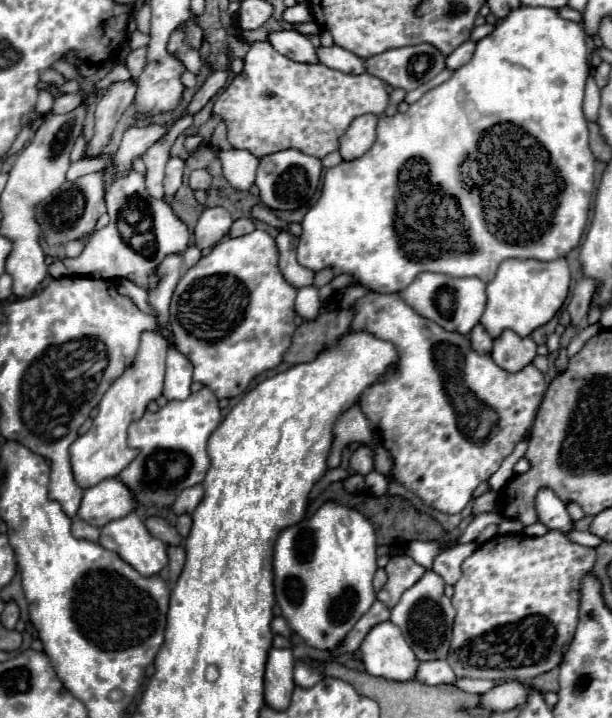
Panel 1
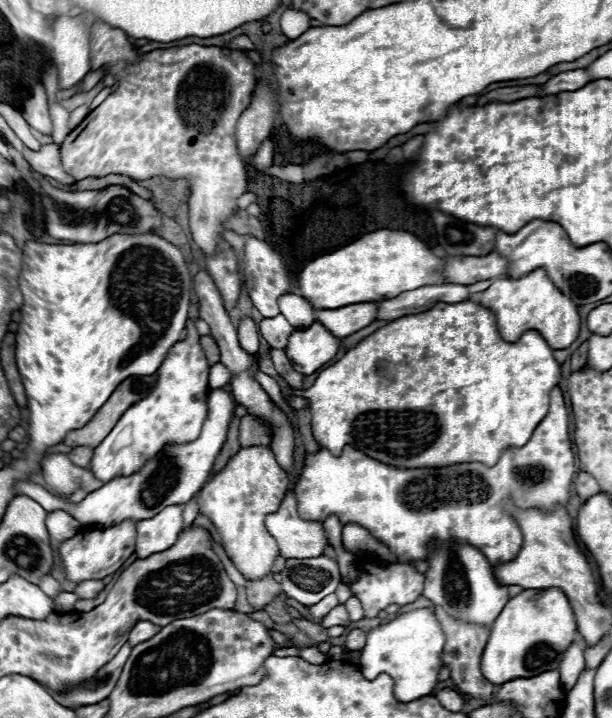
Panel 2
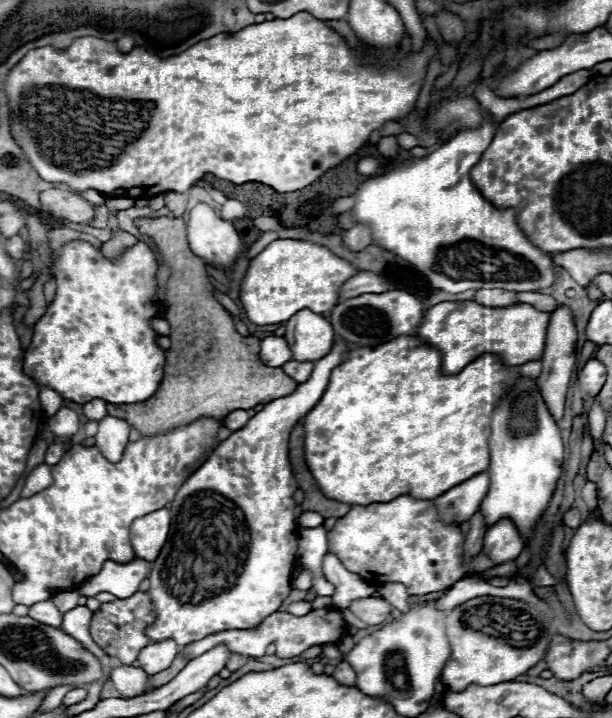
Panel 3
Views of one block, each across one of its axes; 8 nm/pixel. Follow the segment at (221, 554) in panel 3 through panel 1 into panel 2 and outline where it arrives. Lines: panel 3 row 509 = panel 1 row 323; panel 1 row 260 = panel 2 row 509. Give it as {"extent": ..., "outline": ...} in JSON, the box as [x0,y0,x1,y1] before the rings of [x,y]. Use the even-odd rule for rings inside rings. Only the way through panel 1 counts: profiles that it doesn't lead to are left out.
{"extent":[198,446,290,580],"outline":[[[240,446],[240,450],[214,474],[198,492],[198,512],[208,516],[222,538],[222,546],[240,574],[260,580],[272,574],[274,560],[280,556],[276,540],[264,528],[266,514],[278,510],[290,486],[288,474],[278,466],[270,446]]]}

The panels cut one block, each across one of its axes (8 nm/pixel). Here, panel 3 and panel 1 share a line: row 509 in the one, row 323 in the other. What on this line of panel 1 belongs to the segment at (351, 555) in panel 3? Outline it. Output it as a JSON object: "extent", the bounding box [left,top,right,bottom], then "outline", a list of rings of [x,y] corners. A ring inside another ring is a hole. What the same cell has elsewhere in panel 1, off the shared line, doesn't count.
{"extent":[350,292,548,512],"outline":[[[372,292],[356,300],[354,306],[356,316],[350,328],[362,328],[380,340],[390,340],[396,346],[400,358],[398,372],[368,388],[360,398],[362,412],[380,430],[382,444],[394,458],[394,480],[440,512],[460,512],[472,500],[478,484],[488,480],[500,468],[504,458],[512,454],[518,440],[524,438],[532,428],[534,416],[548,390],[544,376],[534,368],[534,364],[528,364],[518,374],[502,370],[490,356],[480,356],[474,352],[466,336],[458,332],[446,332],[442,326],[426,320],[404,300],[400,300],[398,294]]]}

